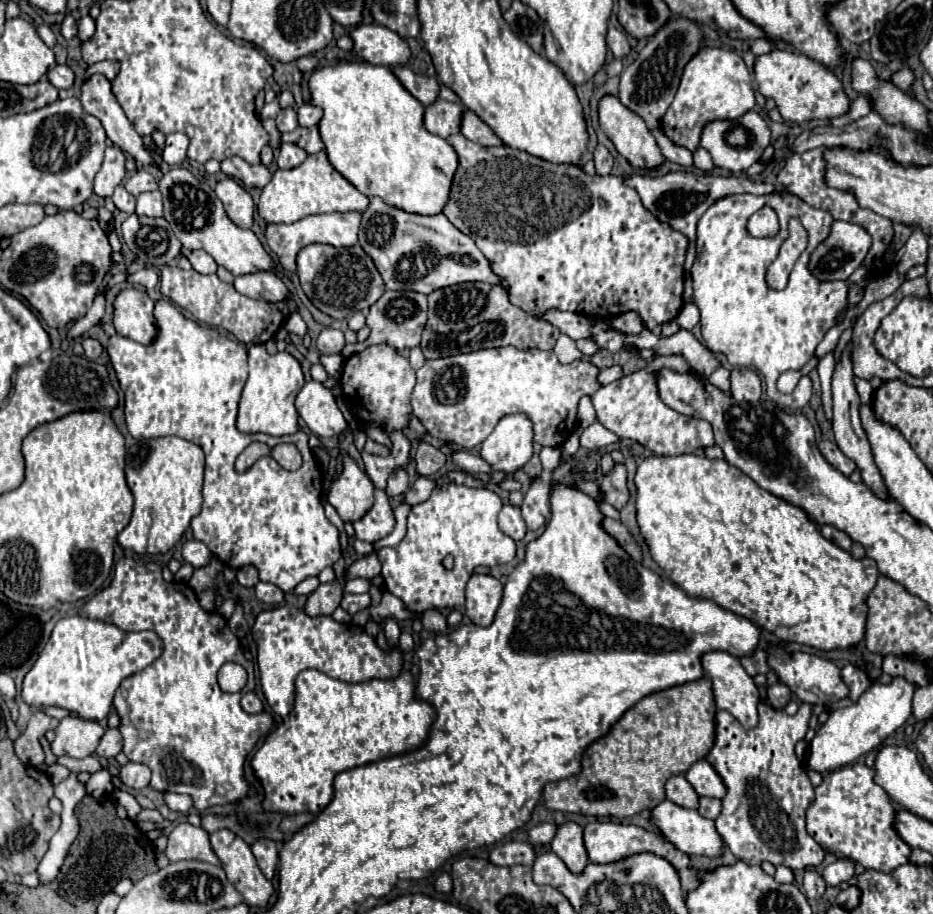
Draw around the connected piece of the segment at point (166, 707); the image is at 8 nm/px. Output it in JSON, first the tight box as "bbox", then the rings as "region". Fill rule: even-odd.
{"bbox":[82,558,274,810],"region":[[[122,558],[116,562],[112,584],[92,596],[82,614],[94,620],[114,624],[122,630],[152,630],[164,642],[162,658],[154,660],[142,672],[126,678],[114,698],[116,712],[120,716],[120,734],[124,738],[124,754],[130,762],[146,764],[152,770],[150,786],[160,792],[188,794],[196,810],[206,810],[210,806],[222,806],[238,802],[246,796],[256,796],[256,790],[244,778],[244,762],[256,742],[266,736],[274,720],[270,714],[246,714],[240,708],[240,698],[244,692],[254,690],[256,686],[254,666],[248,662],[240,650],[238,638],[228,628],[228,622],[220,614],[202,610],[198,598],[190,584],[184,582],[164,582],[162,570],[158,564],[136,564],[132,558]],[[236,662],[242,664],[248,672],[248,684],[242,692],[228,694],[222,692],[216,682],[216,672],[222,664]]]}

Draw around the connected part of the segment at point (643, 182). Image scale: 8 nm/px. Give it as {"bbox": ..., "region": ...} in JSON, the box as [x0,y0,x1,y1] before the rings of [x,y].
{"bbox":[624,172,776,242],"region":[[[668,172],[664,176],[640,176],[640,174],[632,174],[632,176],[624,176],[624,184],[634,188],[644,204],[646,210],[650,210],[660,222],[668,224],[670,228],[682,232],[684,236],[688,236],[688,240],[692,242],[696,238],[696,220],[700,220],[700,216],[720,198],[730,196],[730,194],[742,194],[742,192],[750,192],[750,194],[770,194],[776,188],[772,184],[764,184],[764,182],[752,182],[748,178],[742,176],[720,176],[720,174],[694,174],[694,172]]]}

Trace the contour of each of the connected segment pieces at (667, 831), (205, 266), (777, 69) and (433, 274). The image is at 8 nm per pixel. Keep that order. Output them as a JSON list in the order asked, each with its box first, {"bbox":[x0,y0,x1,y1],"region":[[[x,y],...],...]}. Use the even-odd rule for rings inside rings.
[{"bbox":[652,800,724,858],"region":[[[664,800],[652,808],[652,824],[682,852],[690,856],[718,858],[724,852],[724,840],[716,832],[712,820],[698,814],[698,810],[680,808]]]},{"bbox":[188,250,218,274],"region":[[[192,250],[188,254],[188,260],[190,260],[192,268],[196,272],[200,272],[200,274],[214,274],[216,268],[218,268],[216,262],[214,262],[214,258],[210,254],[206,254],[204,250]]]},{"bbox":[754,48,850,122],"region":[[[774,48],[770,54],[758,56],[754,64],[754,78],[758,90],[766,98],[774,98],[784,120],[806,122],[806,120],[830,120],[848,114],[850,98],[842,86],[842,80],[824,64],[798,54],[794,50]]]},{"bbox":[358,198,500,294],"region":[[[372,198],[368,210],[362,214],[362,226],[358,236],[360,236],[360,246],[374,260],[388,290],[414,290],[414,292],[430,294],[438,288],[454,286],[460,282],[480,280],[488,284],[500,284],[500,278],[492,272],[488,260],[476,248],[474,240],[470,236],[464,236],[444,214],[434,214],[434,216],[410,214],[396,206],[388,206],[382,198]]]}]

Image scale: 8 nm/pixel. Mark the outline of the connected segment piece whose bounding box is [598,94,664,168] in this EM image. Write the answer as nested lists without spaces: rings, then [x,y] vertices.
[[[604,96],[600,98],[598,102],[598,122],[600,122],[600,128],[602,132],[612,140],[612,144],[616,146],[616,150],[636,168],[654,168],[658,164],[664,162],[664,156],[660,154],[660,148],[652,136],[652,132],[648,130],[646,122],[636,114],[632,112],[630,108],[626,108],[618,96]]]

